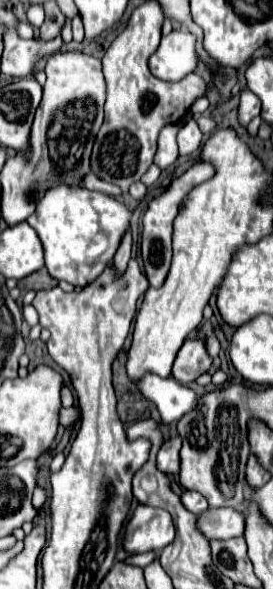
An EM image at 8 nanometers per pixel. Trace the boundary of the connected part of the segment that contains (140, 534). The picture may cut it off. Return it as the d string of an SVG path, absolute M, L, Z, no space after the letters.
M138 505L124 527L122 547L128 555L156 551L160 553L174 539L170 513L150 505Z

